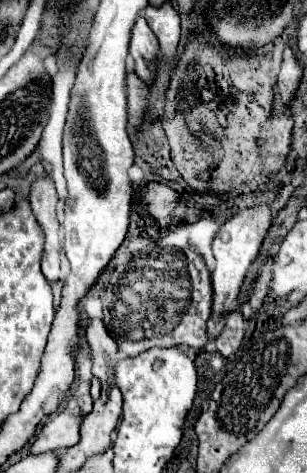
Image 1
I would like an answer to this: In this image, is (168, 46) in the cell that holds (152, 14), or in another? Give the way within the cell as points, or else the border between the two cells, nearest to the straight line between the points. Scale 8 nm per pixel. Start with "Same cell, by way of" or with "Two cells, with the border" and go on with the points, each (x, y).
Same cell, by way of (165, 28)

